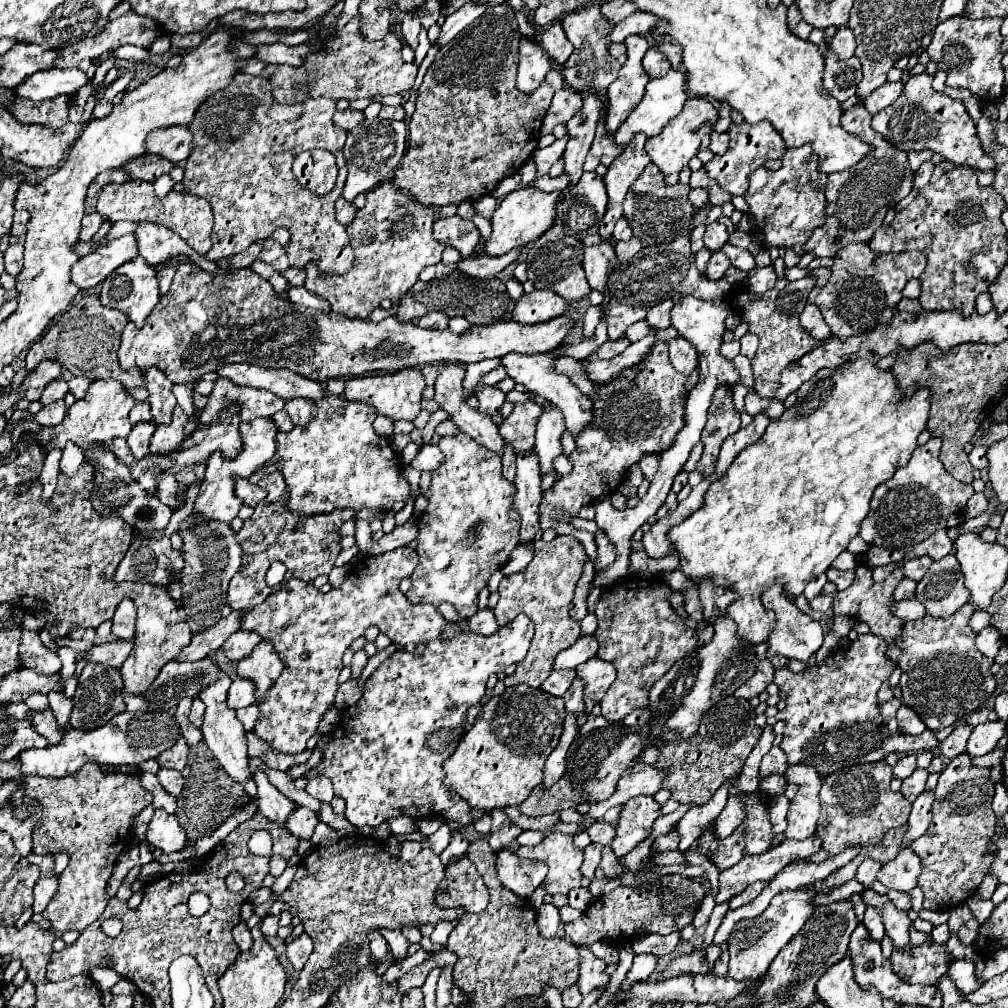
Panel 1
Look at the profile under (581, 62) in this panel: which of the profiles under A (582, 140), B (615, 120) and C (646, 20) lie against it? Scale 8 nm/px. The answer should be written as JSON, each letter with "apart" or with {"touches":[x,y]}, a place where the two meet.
{"A":{"touches":[591,93]},"B":{"touches":[614,79]},"C":{"touches":[610,33]}}

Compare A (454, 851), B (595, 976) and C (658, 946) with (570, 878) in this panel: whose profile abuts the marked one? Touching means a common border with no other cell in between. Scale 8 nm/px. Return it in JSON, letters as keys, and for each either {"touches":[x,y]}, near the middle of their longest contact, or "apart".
{"A":"apart","B":"apart","C":"apart"}

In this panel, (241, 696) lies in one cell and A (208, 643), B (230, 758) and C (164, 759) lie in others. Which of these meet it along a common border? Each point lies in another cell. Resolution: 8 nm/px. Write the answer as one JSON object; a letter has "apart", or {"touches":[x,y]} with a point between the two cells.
{"A":"apart","B":{"touches":[226,698]},"C":"apart"}

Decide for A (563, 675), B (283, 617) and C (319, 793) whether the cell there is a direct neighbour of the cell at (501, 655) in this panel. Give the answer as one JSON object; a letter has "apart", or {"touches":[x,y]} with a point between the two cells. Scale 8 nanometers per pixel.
{"A":"apart","B":{"touches":[443,639]},"C":{"touches":[328,778]}}

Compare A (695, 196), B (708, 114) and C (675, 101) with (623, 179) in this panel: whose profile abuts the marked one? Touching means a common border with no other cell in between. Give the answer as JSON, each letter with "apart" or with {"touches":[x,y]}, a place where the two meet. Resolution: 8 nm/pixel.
{"A":"apart","B":{"touches":[646,151]},"C":{"touches":[635,134]}}

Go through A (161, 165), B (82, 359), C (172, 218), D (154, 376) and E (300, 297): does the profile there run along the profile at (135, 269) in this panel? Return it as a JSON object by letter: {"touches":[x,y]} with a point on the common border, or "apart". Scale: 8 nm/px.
{"A":"apart","B":{"touches":[113,308]},"C":"apart","D":"apart","E":"apart"}

